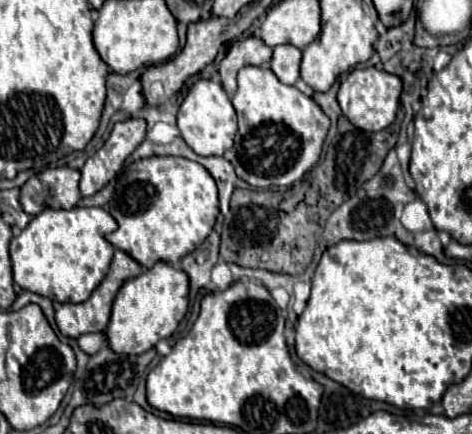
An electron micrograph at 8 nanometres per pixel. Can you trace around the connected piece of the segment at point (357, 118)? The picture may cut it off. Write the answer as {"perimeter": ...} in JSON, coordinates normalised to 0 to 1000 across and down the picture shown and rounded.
{"perimeter":[[[771,157],[771,161],[746,161],[727,184],[720,187],[716,207],[716,240],[729,267],[754,295],[775,304],[805,304],[835,281],[852,212],[852,184],[843,175],[797,157]]]}

